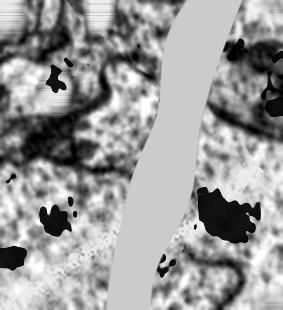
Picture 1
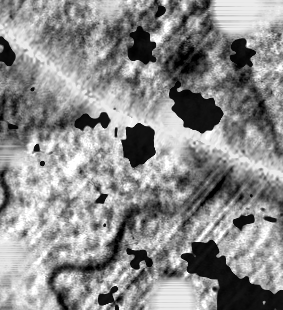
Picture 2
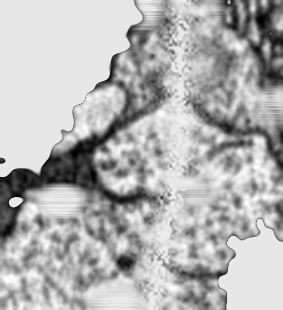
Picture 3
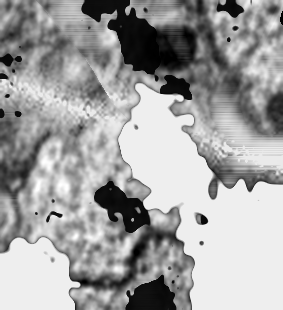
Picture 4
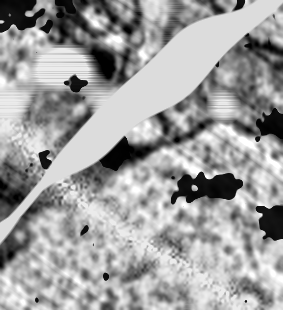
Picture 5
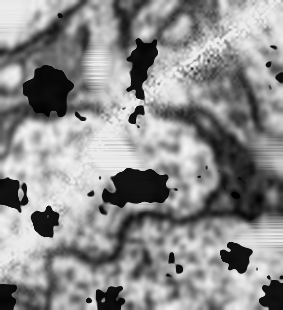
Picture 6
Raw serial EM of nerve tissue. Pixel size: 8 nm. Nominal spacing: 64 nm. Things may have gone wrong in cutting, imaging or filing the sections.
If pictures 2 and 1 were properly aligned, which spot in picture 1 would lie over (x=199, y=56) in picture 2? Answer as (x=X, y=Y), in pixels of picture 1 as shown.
(x=47, y=34)

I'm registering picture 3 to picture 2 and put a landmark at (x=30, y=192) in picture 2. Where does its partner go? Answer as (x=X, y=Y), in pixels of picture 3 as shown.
(x=261, y=200)

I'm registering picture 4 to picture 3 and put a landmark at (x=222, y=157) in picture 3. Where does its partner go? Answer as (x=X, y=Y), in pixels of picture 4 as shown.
(x=81, y=165)

